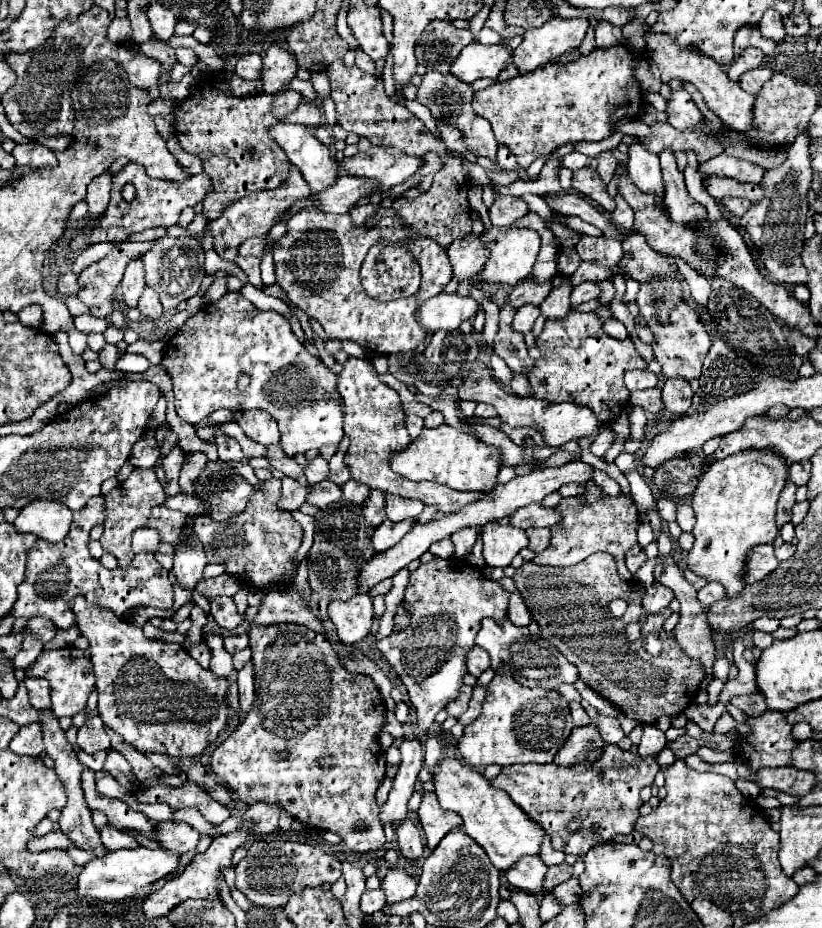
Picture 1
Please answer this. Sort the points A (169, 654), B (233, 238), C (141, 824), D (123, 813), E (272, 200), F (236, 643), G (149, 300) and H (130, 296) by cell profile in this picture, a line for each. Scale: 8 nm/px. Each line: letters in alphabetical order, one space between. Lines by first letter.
A
B E
C D
F
G
H

